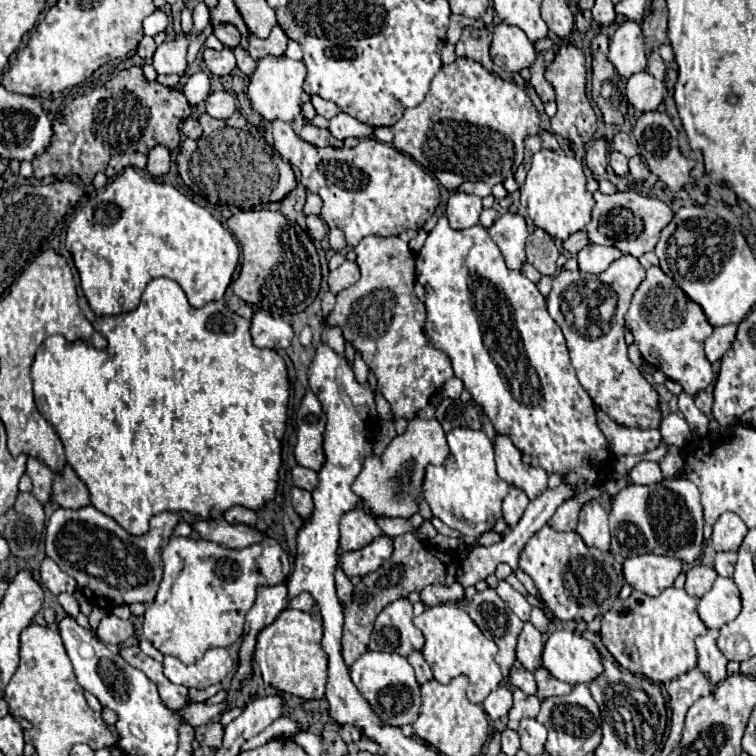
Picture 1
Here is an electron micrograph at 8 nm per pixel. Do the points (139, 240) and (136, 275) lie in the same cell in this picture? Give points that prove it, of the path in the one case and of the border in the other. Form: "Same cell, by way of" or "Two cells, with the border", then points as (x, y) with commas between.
Same cell, by way of (137, 258)

